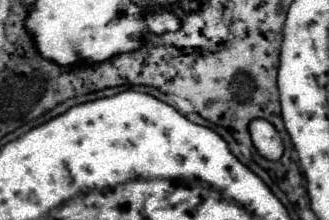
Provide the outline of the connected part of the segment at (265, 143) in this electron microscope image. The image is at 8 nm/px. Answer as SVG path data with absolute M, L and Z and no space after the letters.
M257 118L249 124L249 132L251 132L251 138L253 138L257 152L263 158L279 160L283 156L283 142L281 142L281 136L277 134L277 130L273 128L273 124Z

